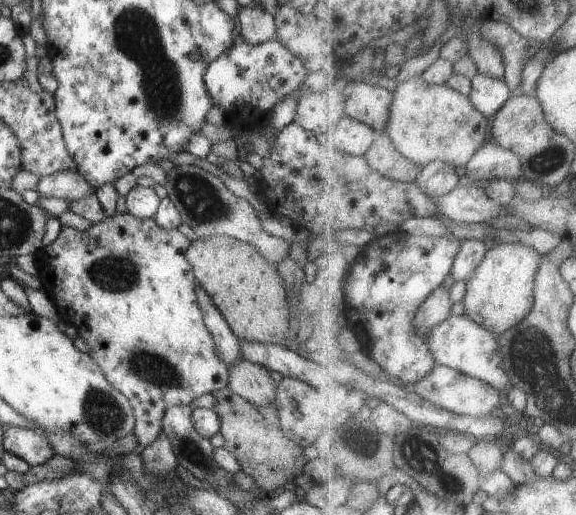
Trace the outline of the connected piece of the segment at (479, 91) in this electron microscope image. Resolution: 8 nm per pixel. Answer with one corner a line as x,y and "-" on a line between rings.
483,73
475,77
472,101
482,113
488,116
492,124
497,118
497,113
513,95
514,92
506,79
483,75

